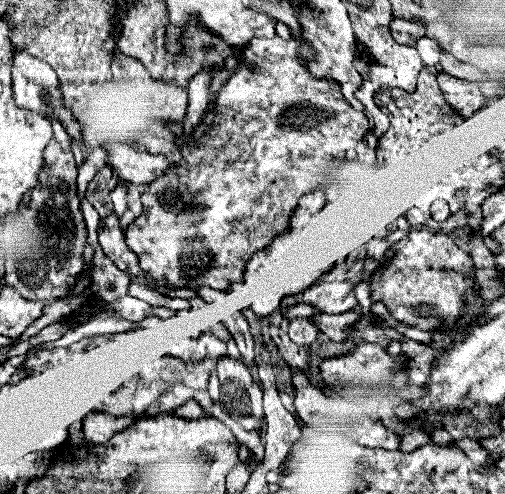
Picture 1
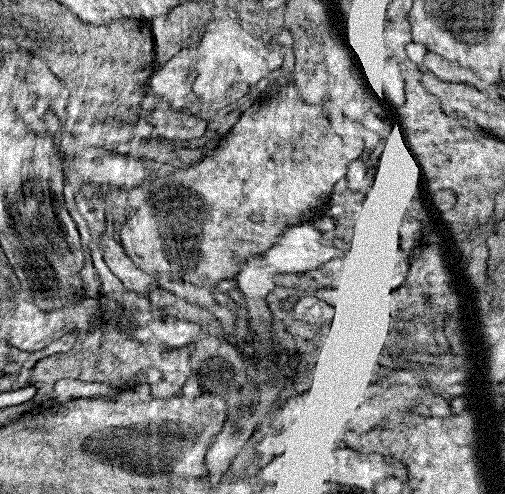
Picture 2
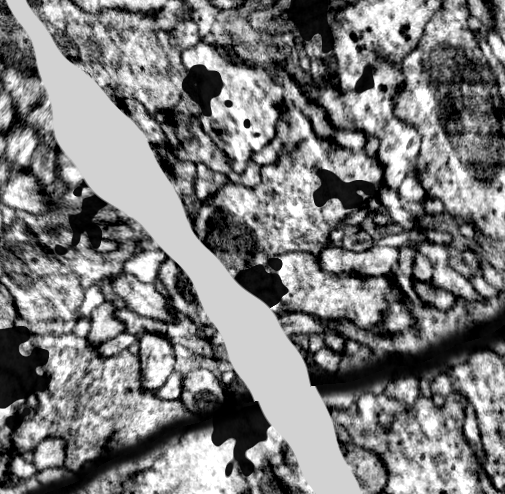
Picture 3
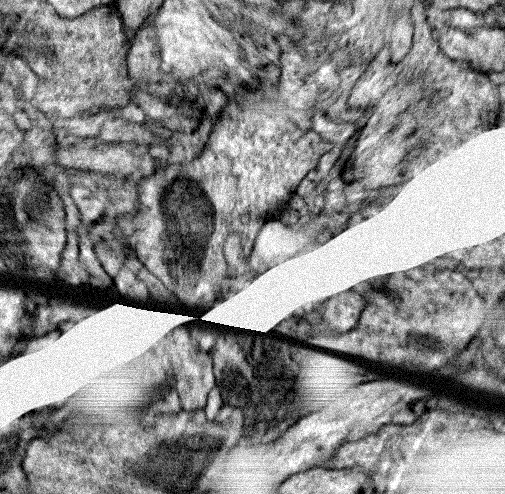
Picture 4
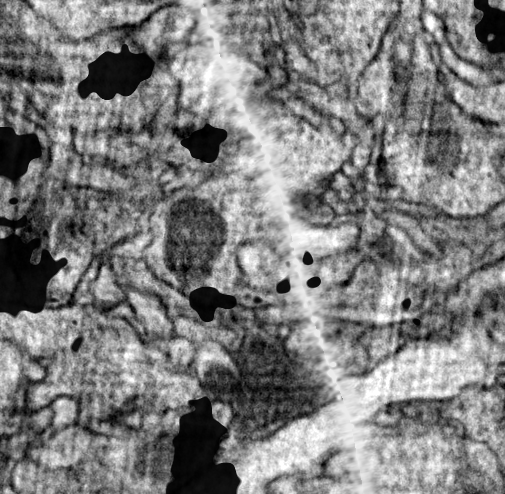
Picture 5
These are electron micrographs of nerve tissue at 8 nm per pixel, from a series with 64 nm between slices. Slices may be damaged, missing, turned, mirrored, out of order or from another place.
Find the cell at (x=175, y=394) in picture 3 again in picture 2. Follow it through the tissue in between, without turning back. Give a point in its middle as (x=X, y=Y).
(x=184, y=334)

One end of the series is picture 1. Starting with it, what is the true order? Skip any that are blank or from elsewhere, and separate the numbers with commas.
1, 2, 4, 5, 3

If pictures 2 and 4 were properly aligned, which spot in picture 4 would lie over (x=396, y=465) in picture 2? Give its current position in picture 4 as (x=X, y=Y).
(x=362, y=478)

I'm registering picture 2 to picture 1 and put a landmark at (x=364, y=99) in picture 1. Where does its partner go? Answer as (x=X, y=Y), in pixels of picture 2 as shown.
(x=360, y=112)

